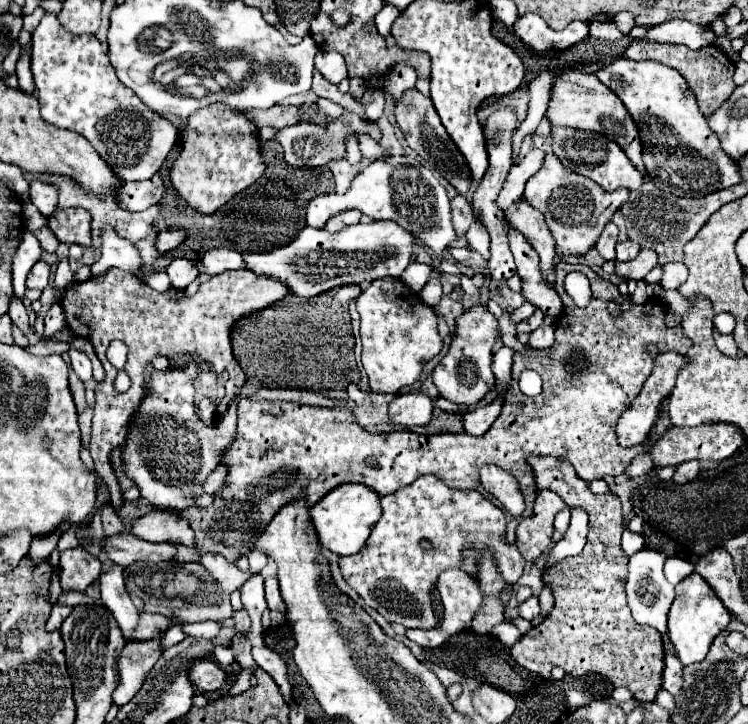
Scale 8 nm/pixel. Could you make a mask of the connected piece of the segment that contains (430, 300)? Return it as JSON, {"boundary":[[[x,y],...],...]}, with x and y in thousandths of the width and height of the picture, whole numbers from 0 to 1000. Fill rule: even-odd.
{"boundary":[[[575,384],[570,390],[570,395],[564,398],[561,403],[561,412],[572,420],[572,423],[583,423],[588,417],[588,409],[591,409],[591,390],[586,384]]]}

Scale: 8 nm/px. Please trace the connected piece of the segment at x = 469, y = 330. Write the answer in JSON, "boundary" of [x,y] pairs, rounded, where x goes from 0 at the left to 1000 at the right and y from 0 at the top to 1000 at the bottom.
{"boundary":[[[650,423],[631,425],[612,439],[610,464],[604,470],[604,478],[602,478],[599,489],[591,494],[591,500],[578,514],[578,525],[591,550],[596,550],[607,558],[634,561],[634,558],[639,558],[639,552],[644,552],[660,536],[658,478],[660,478],[660,470],[666,461],[668,461],[666,445],[652,431]]]}

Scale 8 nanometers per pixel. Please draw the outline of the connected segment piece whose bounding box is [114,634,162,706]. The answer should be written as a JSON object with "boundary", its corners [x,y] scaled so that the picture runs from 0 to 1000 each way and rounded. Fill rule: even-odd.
{"boundary":[[[206,878],[201,884],[179,884],[168,887],[158,923],[160,923],[160,945],[152,953],[152,972],[166,975],[182,956],[190,950],[198,928],[214,909],[217,878]]]}

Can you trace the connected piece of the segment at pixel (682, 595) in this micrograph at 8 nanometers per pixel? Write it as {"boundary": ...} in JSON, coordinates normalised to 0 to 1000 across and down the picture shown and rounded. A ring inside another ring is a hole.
{"boundary":[[[925,793],[914,798],[904,809],[904,829],[893,848],[893,878],[906,901],[906,909],[914,920],[939,914],[939,909],[947,903],[952,884],[973,867],[973,859],[979,856],[979,848],[973,848],[973,840],[963,831],[957,818],[947,809],[947,804],[936,793]]]}

